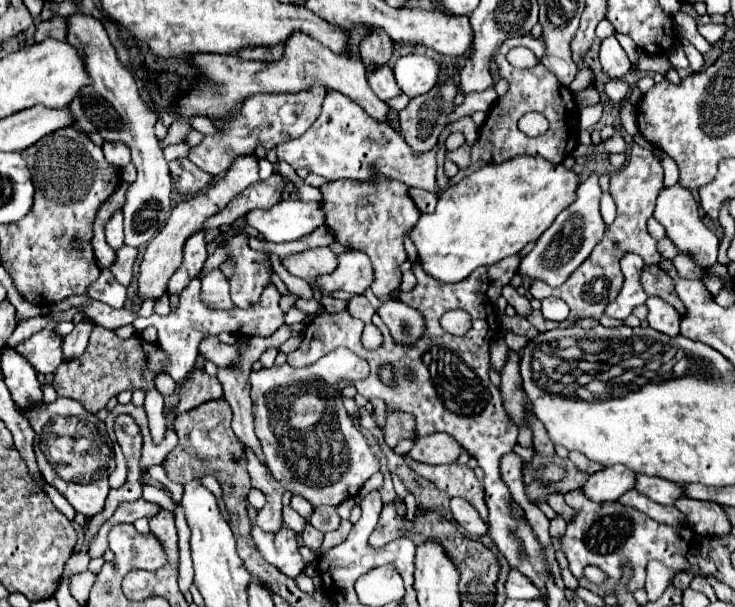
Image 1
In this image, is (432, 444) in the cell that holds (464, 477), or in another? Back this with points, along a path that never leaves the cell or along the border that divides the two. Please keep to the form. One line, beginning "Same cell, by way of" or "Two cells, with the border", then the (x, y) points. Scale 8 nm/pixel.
Two cells, with the border (408, 455), (411, 456), (417, 462), (429, 465), (451, 464), (457, 462)

